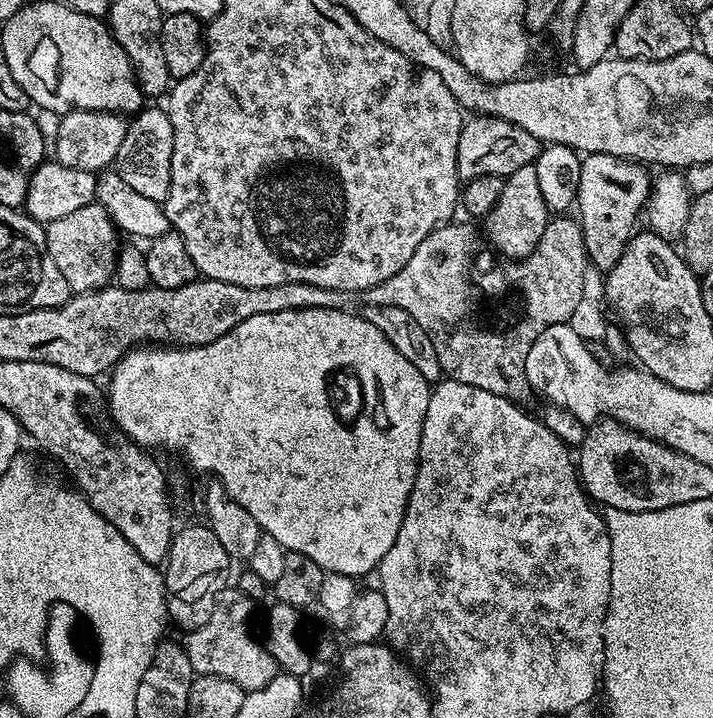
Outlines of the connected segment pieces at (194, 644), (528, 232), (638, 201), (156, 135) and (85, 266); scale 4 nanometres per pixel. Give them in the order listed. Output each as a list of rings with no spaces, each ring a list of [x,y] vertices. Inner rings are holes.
[[[235,586],[223,588],[218,594],[214,610],[206,622],[206,626],[189,631],[186,649],[190,658],[190,666],[201,676],[221,676],[243,688],[245,693],[266,686],[278,675],[278,661],[263,643],[260,644],[252,637],[252,628],[248,623],[252,620],[252,600],[244,592],[239,592]]]
[[[527,164],[522,166],[522,170],[514,170],[514,174],[504,177],[502,195],[498,197],[498,202],[490,210],[490,214],[483,217],[482,232],[490,244],[490,239],[492,239],[491,247],[501,257],[507,258],[509,261],[525,260],[538,246],[549,219],[550,213],[542,198],[542,190],[538,190],[536,165]]]
[[[597,152],[581,159],[575,207],[580,208],[578,223],[584,235],[584,252],[588,255],[588,263],[601,274],[607,274],[618,258],[622,258],[624,247],[634,235],[632,226],[636,216],[638,220],[644,205],[648,203],[650,176],[643,170],[639,163]]]
[[[145,107],[131,117],[126,138],[122,138],[122,146],[114,161],[114,171],[121,176],[122,182],[145,198],[163,205],[164,199],[170,194],[170,166],[174,154],[174,126],[170,126],[170,118],[163,107]]]
[[[97,202],[82,206],[82,210],[74,210],[74,214],[66,214],[66,218],[58,218],[46,225],[50,258],[54,258],[54,266],[58,266],[73,293],[94,292],[113,283],[118,255],[116,236],[118,229],[112,216]]]

